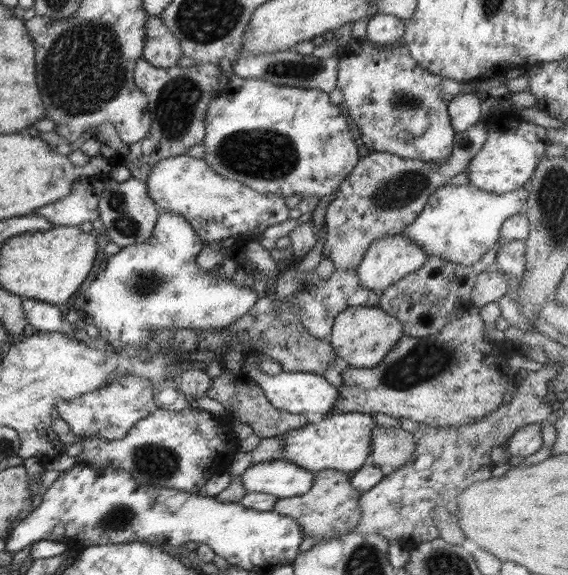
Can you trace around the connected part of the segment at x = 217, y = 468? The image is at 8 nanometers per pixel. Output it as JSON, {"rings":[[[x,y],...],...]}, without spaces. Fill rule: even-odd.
{"rings":[[[192,404],[197,404],[201,410],[192,410]],[[192,404],[184,411],[158,408],[136,423],[122,439],[81,438],[84,449],[76,457],[74,465],[120,468],[129,471],[142,486],[201,493],[203,484],[212,475],[228,471],[232,456],[240,451],[240,440],[233,431],[233,418],[230,415],[212,414],[204,410],[205,405]]]}

